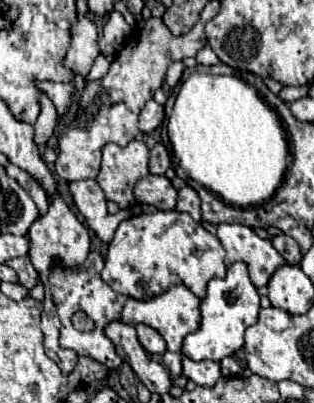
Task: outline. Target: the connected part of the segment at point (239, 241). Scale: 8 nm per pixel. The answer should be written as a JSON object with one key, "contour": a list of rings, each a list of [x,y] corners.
{"contour":[[[222,223],[216,235],[226,251],[226,267],[236,261],[246,263],[250,281],[256,287],[264,287],[272,273],[284,265],[282,255],[272,247],[270,239],[260,239],[250,227]]]}

